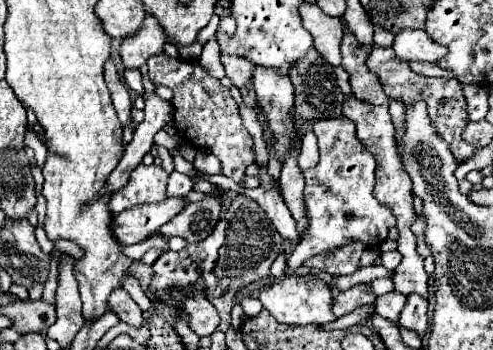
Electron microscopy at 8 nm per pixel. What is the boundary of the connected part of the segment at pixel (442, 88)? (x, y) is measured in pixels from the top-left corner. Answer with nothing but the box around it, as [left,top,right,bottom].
[367,47,477,163]

